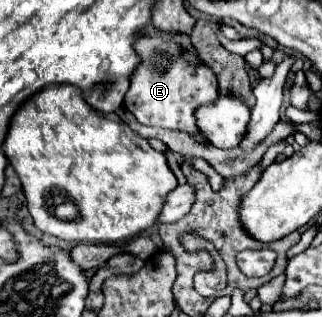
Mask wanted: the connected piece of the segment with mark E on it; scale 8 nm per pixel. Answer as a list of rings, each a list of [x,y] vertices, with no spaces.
[[[144,34],[136,44],[136,52],[142,56],[142,64],[130,78],[130,90],[126,92],[126,108],[144,126],[158,126],[168,130],[180,130],[190,134],[196,142],[210,146],[204,134],[196,126],[194,112],[198,106],[214,104],[220,96],[218,80],[214,72],[204,64],[188,64],[182,60],[182,44],[174,42],[170,34]]]

